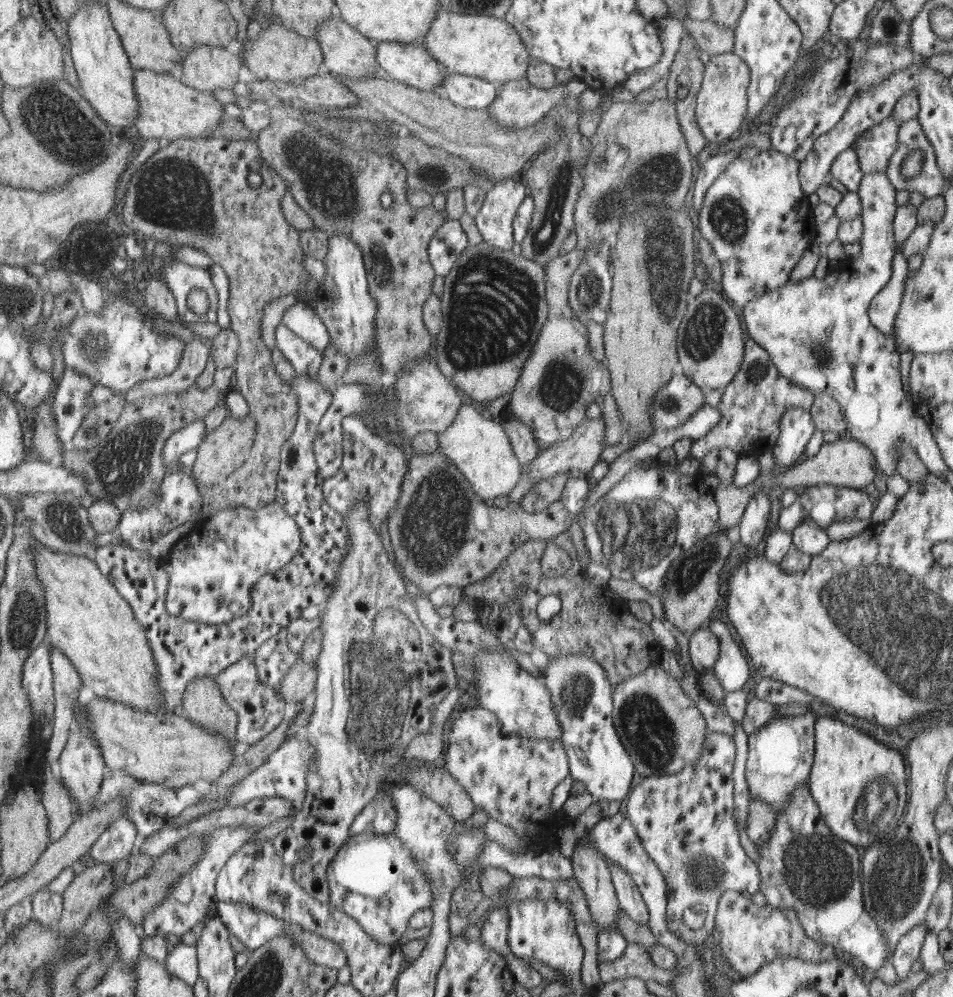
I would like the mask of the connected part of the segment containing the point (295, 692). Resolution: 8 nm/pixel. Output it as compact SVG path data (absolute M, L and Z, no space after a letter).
M299 660L286 673L277 693L286 703L300 703L308 694L315 692L316 681L316 666Z

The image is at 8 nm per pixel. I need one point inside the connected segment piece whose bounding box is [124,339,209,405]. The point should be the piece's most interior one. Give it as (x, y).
(192, 364)

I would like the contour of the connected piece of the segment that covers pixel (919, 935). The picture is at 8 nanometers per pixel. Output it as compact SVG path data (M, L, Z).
M924 920L918 926L909 930L895 946L892 966L895 968L899 981L908 978L912 964L921 954L927 931L927 924Z

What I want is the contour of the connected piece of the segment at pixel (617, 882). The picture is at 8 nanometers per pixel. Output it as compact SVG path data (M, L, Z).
M608 863L608 869L611 872L615 893L618 897L619 905L634 922L641 925L648 925L650 915L642 898L640 891L636 888L635 881L631 876L624 872L620 867Z

